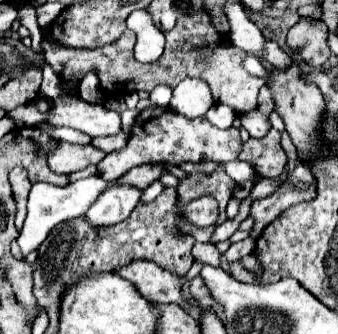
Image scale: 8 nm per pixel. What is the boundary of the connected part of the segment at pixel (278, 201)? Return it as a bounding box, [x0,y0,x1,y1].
[249,178,317,240]

